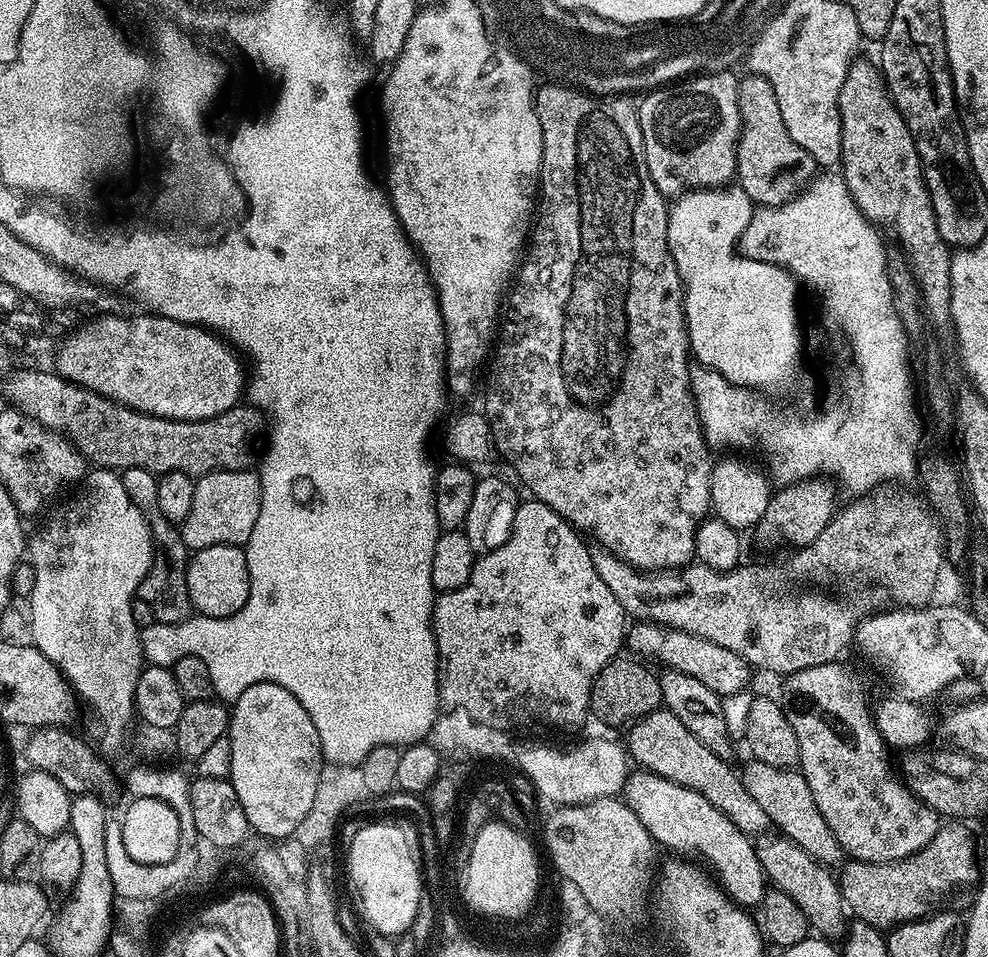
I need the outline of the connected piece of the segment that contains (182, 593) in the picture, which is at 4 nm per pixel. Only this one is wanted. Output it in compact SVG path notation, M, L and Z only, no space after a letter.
M126 468L122 472L122 486L126 486L126 494L130 494L130 502L142 510L146 522L152 531L152 565L148 577L140 583L138 599L147 602L150 610L154 610L157 621L161 624L177 624L193 615L194 609L190 602L190 590L186 586L186 574L190 550L182 538L180 528L162 514L162 506L158 506L157 473L141 468Z

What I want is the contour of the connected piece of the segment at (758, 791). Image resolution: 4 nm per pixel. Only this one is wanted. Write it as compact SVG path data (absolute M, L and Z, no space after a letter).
M752 758L749 764L742 768L742 779L746 790L750 790L750 798L766 810L769 825L777 828L781 837L792 840L806 854L825 866L839 865L845 859L840 843L834 838L834 830L826 826L826 818L818 814L818 806L814 806L814 794L810 794L810 786L806 782L804 773L796 768L779 768L768 766L766 762Z

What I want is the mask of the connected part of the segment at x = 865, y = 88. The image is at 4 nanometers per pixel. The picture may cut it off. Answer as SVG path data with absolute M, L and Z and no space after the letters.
M863 58L857 59L848 68L846 82L840 95L840 117L842 118L842 175L854 202L862 210L862 214L881 229L889 228L897 240L899 251L903 252L911 268L916 285L921 290L925 313L933 325L949 323L948 307L950 306L950 262L953 249L938 234L938 222L934 218L934 206L930 202L928 187L924 181L924 167L920 161L918 150L914 146L914 138L897 110L892 95L888 93L888 85L875 63L867 64Z

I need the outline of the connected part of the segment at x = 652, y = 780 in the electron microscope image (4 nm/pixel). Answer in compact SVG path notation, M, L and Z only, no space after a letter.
M636 770L625 782L622 799L630 806L630 810L634 810L637 824L646 826L661 849L669 848L672 854L708 860L707 867L737 906L752 910L763 903L766 877L758 862L753 837L738 830L738 826L734 826L734 822L730 822L730 818L726 818L718 806L706 802L698 790L670 782L670 778L662 778L653 772Z

